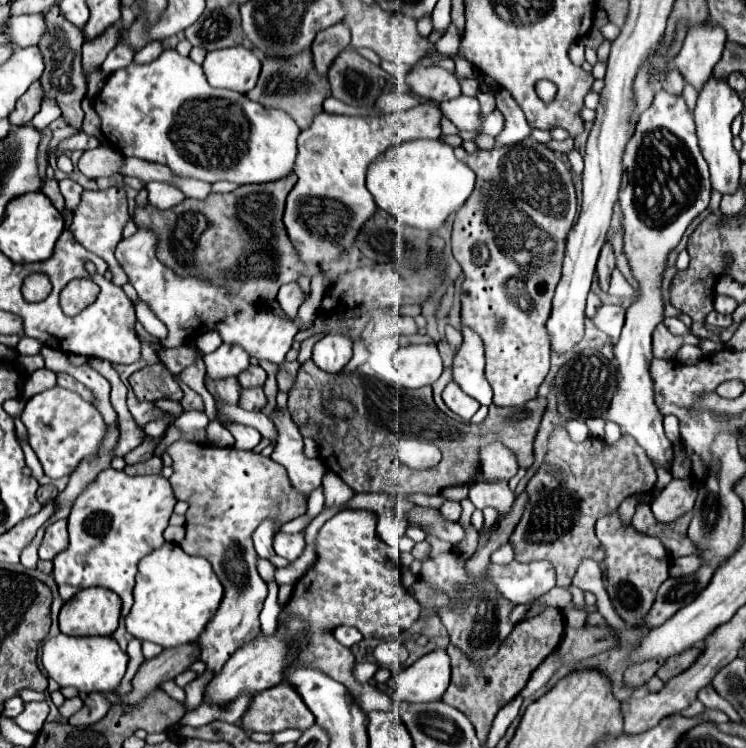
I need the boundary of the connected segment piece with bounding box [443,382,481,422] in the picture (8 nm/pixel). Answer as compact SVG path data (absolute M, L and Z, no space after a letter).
M449 382L447 386L445 386L445 390L443 390L443 400L445 400L445 404L457 414L457 416L461 416L465 422L469 422L471 420L471 416L479 410L479 402L475 400L475 398L471 398L469 394L465 394L455 382Z

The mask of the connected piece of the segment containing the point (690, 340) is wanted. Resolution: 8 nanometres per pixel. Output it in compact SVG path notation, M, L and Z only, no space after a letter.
M657 324L655 332L653 332L653 356L655 358L665 358L665 360L673 360L677 350L681 348L681 344L695 344L699 346L699 338L689 334L689 336L673 336L665 324Z

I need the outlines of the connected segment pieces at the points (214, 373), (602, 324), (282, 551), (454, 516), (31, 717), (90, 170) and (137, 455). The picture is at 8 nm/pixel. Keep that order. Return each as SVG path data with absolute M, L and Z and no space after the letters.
M221 344L221 348L207 354L203 360L207 368L207 380L225 380L231 376L239 376L249 368L249 354L243 348L231 344Z
M603 304L591 320L593 320L597 330L605 332L613 342L617 342L619 340L619 332L621 332L623 322L625 322L625 310L621 306Z
M277 532L277 536L273 538L273 550L277 556L293 562L301 556L305 548L305 538L303 538L303 532L297 532L297 534L283 534L283 532Z
M445 502L443 506L441 506L441 516L445 518L445 520L459 520L459 516L461 516L461 506L459 506L459 502Z
M27 702L23 712L19 716L13 718L13 722L17 726L21 726L23 730L29 730L29 732L39 732L45 718L49 714L49 706L45 702Z
M95 148L83 152L79 158L79 170L87 178L103 178L103 176L113 176L119 170L123 156L115 148Z
M147 442L147 444L139 444L137 448L133 448L133 450L125 456L125 462L127 462L127 464L139 464L139 462L149 460L151 456L153 456L153 446L151 446L151 442Z

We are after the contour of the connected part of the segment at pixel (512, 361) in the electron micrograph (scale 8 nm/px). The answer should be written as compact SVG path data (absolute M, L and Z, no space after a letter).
M525 138L511 146L499 146L489 152L479 150L475 156L462 147L455 148L454 153L477 176L473 194L459 208L453 224L453 256L465 274L461 284L461 322L473 328L485 344L485 376L493 388L493 404L523 406L537 398L537 390L549 372L545 320L549 318L549 304L561 278L565 236L577 216L573 172L547 144L539 144L533 138Z

